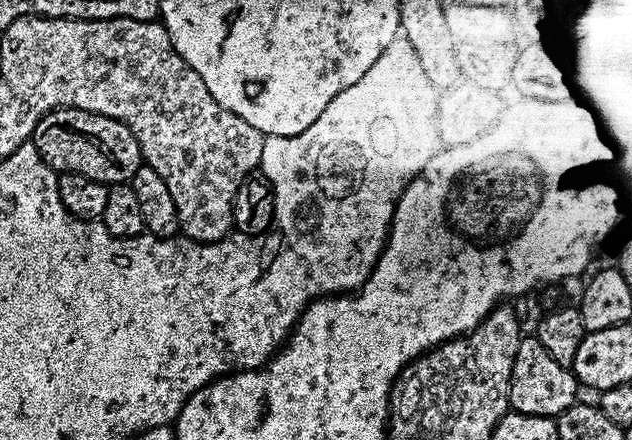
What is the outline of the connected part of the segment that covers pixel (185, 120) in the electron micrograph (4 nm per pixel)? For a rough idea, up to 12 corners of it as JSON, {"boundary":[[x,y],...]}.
{"boundary":[[104,18],[76,46],[134,132],[179,233],[234,230],[265,135],[210,96],[163,21]]}

